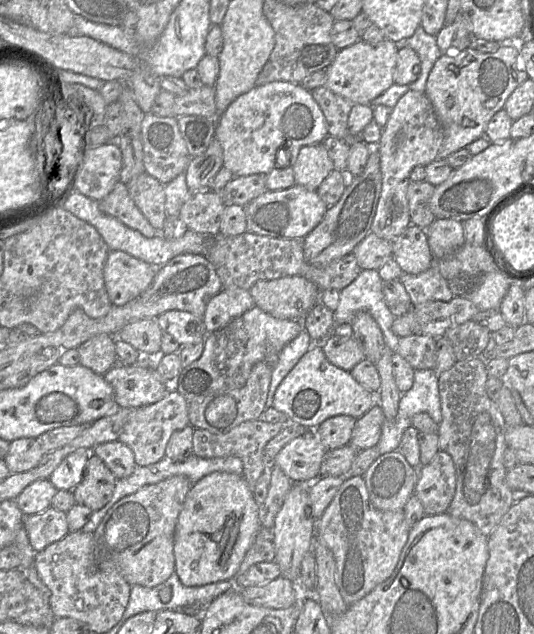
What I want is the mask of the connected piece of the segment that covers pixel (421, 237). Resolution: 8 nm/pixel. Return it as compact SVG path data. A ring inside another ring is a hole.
M410 224L392 243L393 257L403 273L420 274L434 264L425 229Z

